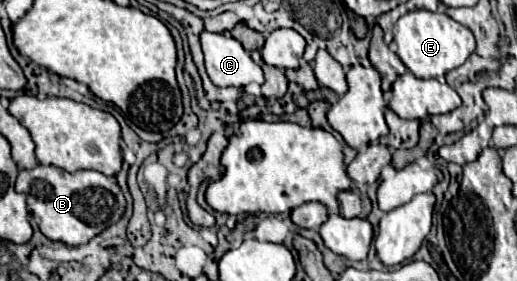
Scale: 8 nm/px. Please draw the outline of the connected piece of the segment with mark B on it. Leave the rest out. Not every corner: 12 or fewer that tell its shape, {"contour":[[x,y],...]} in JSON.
{"contour":[[36,164],[20,170],[40,232],[90,242],[124,214],[114,178]]}

